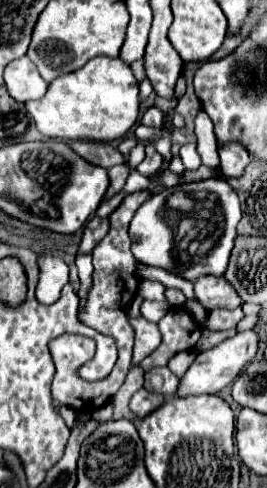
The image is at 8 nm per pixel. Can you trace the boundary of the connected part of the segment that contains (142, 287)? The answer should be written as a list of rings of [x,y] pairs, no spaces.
[[[143,280],[139,284],[137,294],[145,300],[157,300],[157,302],[165,302],[165,286],[157,280]]]

